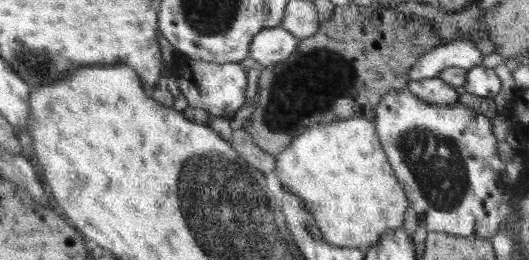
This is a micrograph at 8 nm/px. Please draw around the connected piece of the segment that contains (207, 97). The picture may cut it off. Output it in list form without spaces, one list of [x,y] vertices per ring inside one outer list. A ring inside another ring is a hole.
[[[180,55],[177,68],[165,66],[165,75],[171,73],[177,83],[181,95],[185,96],[189,106],[199,108],[211,113],[212,117],[230,118],[245,103],[245,90],[247,88],[247,71],[239,63],[209,63]]]

